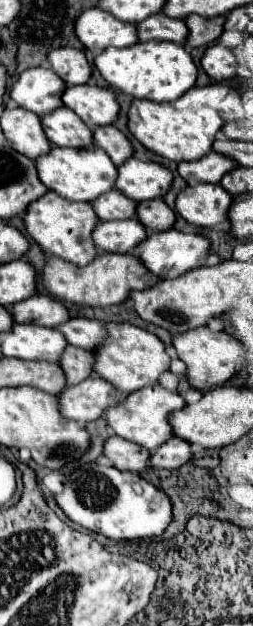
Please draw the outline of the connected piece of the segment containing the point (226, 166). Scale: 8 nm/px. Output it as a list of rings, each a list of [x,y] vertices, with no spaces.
[[[210,151],[202,159],[178,163],[178,173],[186,183],[220,183],[222,175],[234,167],[236,163],[232,159]]]

